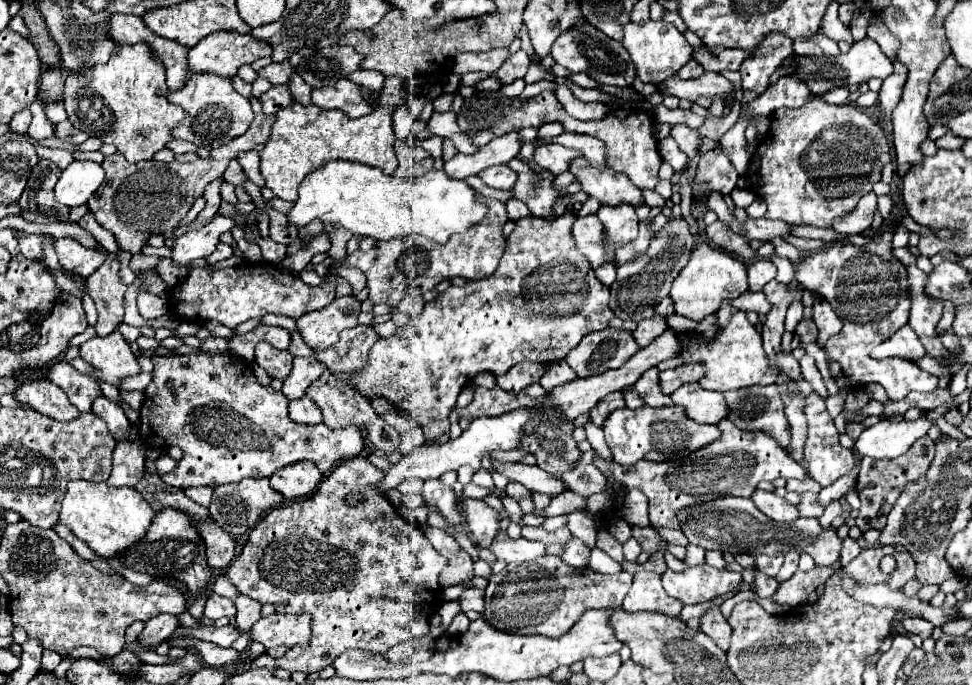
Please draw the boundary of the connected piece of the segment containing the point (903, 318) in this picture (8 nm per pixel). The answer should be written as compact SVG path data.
M884 226L878 238L866 246L836 242L804 256L802 262L794 264L794 280L800 282L806 290L826 298L834 312L844 320L842 330L830 336L822 346L826 358L842 364L842 372L850 376L856 386L876 382L886 390L890 400L902 400L912 390L934 392L938 378L922 372L910 360L870 358L870 350L888 340L898 328L902 328L908 322L910 312L906 266L892 256L892 230L892 226Z

